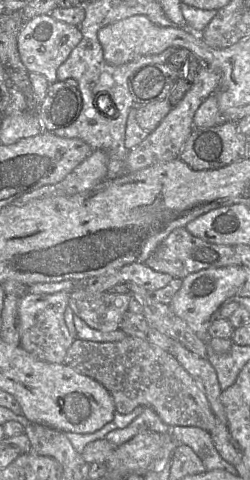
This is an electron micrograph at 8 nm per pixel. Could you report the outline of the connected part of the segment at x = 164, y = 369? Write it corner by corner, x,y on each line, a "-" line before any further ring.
130,336
116,342
74,339
63,364
102,384
112,395
117,413
129,414
138,406
143,406
152,408
160,419
170,427
194,426
209,432
216,424
217,417
192,377
171,354
145,340

